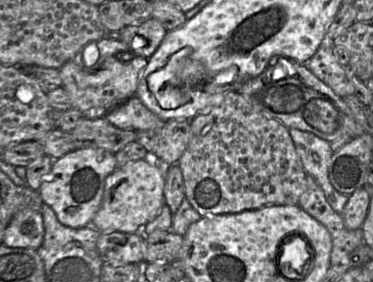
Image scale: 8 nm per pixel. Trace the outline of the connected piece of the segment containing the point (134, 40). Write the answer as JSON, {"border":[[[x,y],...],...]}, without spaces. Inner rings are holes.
{"border":[[[154,17],[128,25],[120,31],[120,40],[135,54],[149,59],[158,49],[167,30]]]}

